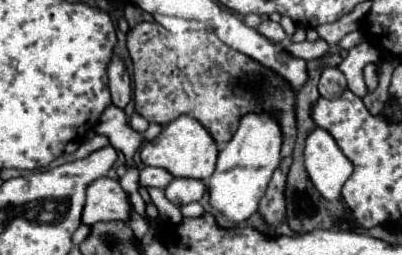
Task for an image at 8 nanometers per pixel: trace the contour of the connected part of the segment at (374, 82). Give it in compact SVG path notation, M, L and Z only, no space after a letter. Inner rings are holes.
M373 63L368 64L363 71L364 80L369 92L373 92L378 86L377 66Z

